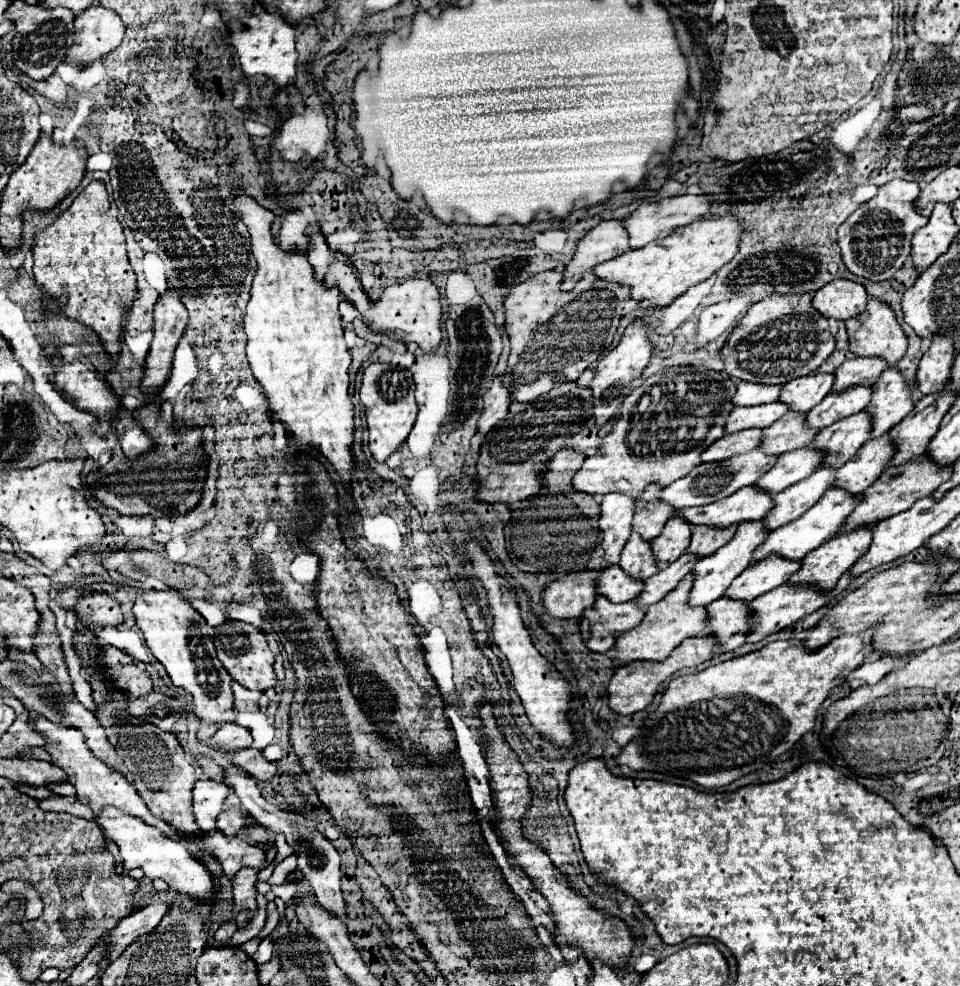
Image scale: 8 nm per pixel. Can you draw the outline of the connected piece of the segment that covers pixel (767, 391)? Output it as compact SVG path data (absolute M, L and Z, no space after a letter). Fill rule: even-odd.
M740 381L736 385L736 393L732 395L732 405L736 407L754 407L764 403L774 403L778 399L782 387L776 385L750 385L748 381Z

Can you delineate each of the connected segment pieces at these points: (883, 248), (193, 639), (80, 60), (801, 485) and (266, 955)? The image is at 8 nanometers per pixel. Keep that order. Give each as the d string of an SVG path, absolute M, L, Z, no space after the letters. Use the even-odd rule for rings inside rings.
M892 179L880 185L876 197L860 205L840 227L838 227L838 245L846 269L858 277L872 281L886 281L908 261L910 241L916 229L924 227L928 219L916 211L916 197L920 189L916 183L904 179Z
M144 591L134 603L134 615L152 655L164 665L172 683L192 695L194 715L210 725L234 723L236 715L230 689L232 679L216 657L210 627L206 625L204 617L184 599L178 599L166 591Z
M100 5L86 9L74 19L74 45L66 53L72 65L88 67L114 51L124 37L124 25L116 11Z
M832 467L816 469L810 477L774 495L774 507L762 519L766 531L774 531L780 525L798 519L806 509L810 509L810 505L814 505L822 497L822 493L834 483L834 473L836 469Z
M270 936L260 942L257 951L252 956L257 965L265 964L271 960L273 954L273 942Z

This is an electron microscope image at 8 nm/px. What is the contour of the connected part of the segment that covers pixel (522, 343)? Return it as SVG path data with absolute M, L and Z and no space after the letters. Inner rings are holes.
M544 271L516 285L504 299L506 333L512 343L504 385L522 385L542 373L554 373L582 359L586 351L606 351L618 329L624 303L630 291L622 285L598 281L594 273L584 273L572 291L560 291L562 273Z

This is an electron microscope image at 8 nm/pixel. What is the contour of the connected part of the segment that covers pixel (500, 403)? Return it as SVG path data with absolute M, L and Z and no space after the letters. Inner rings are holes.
M494 377L492 387L484 393L484 409L478 419L478 433L488 433L496 423L508 415L510 393L502 385L502 377Z

